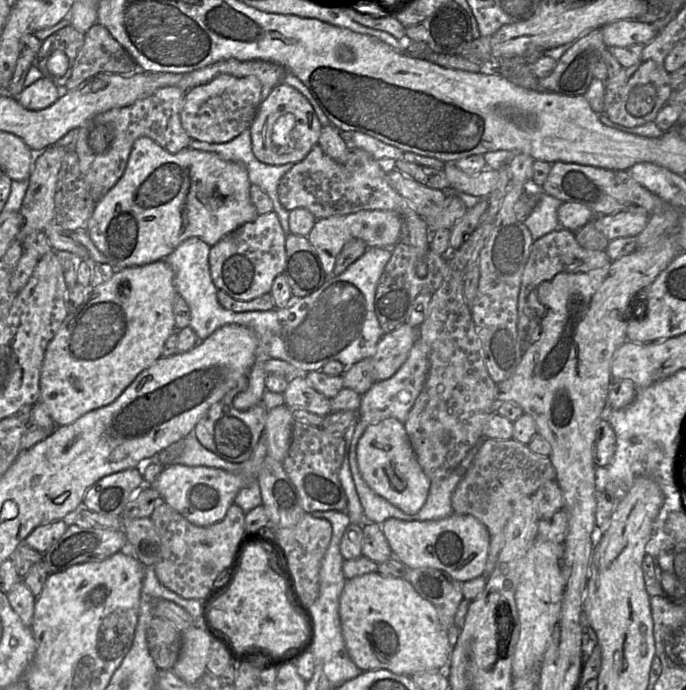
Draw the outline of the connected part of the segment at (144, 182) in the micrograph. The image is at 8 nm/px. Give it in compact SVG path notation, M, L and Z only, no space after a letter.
M148 137L138 138L132 147L129 160L122 177L110 188L102 199L96 204L94 213L87 226L87 233L96 248L106 257L107 263L116 270L128 267L141 266L166 259L182 242L196 237L207 243L209 246L217 244L224 236L236 230L243 224L255 220L259 215L250 197L251 182L246 168L237 162L221 158L219 155L187 147L178 153L170 153L163 149L158 143Z

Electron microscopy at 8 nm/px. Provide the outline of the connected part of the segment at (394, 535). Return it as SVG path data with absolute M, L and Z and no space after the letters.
M453 513L439 520L403 521L389 518L381 524L393 557L406 567L435 568L464 583L484 572L490 545L486 526L471 515Z

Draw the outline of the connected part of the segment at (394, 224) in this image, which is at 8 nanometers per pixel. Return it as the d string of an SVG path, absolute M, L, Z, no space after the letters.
M363 210L352 214L318 219L307 238L318 254L326 276L329 277L334 270L337 257L349 240L362 239L368 248L393 248L400 240L402 226L401 217L394 212Z

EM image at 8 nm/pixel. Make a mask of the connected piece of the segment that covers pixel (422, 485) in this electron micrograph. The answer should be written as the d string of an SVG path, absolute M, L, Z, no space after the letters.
M387 418L368 426L358 441L356 455L362 478L376 494L409 515L417 514L424 506L431 480L416 459L404 423Z

